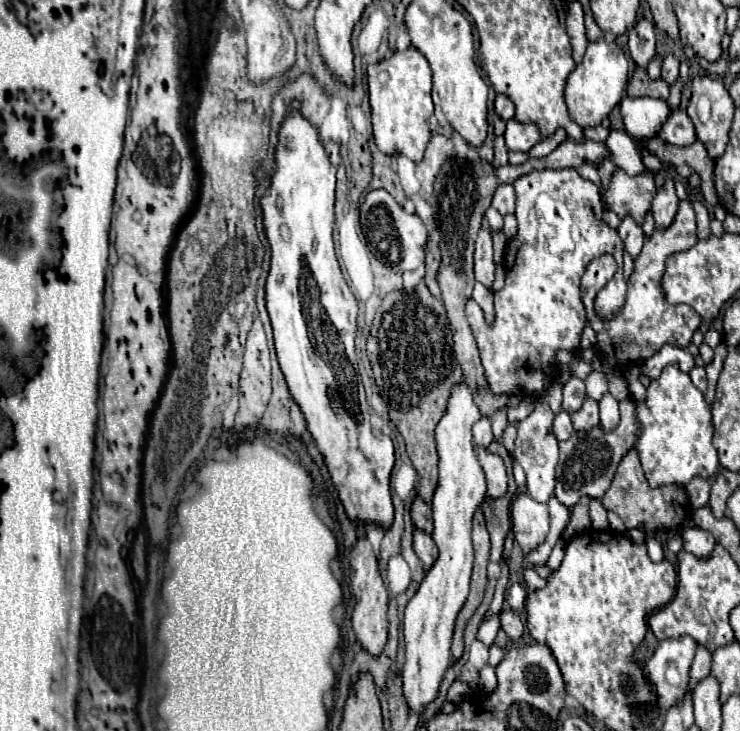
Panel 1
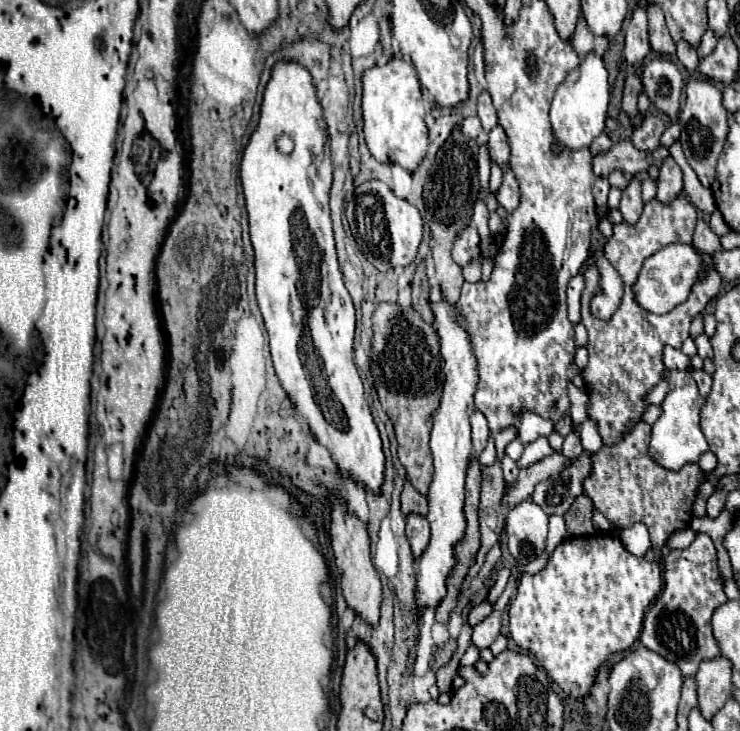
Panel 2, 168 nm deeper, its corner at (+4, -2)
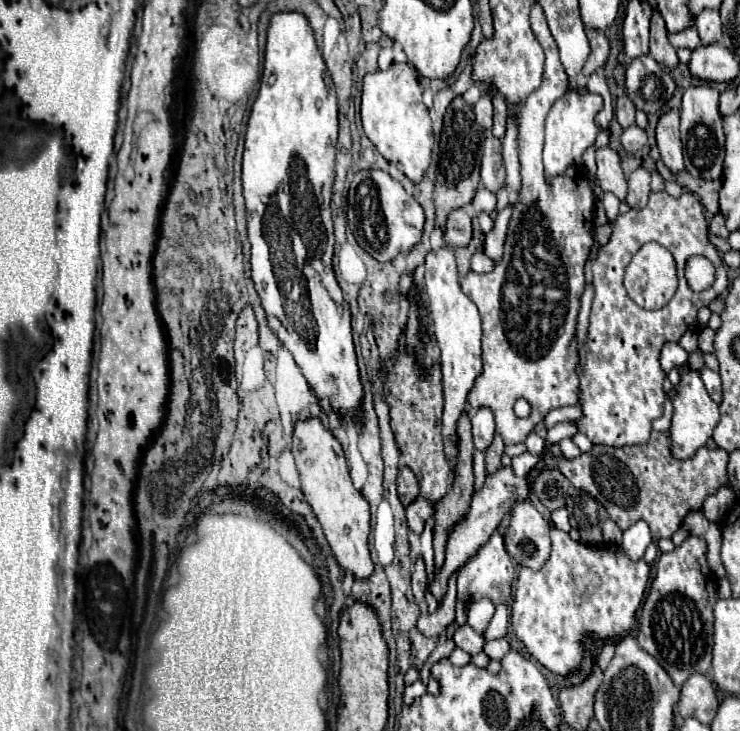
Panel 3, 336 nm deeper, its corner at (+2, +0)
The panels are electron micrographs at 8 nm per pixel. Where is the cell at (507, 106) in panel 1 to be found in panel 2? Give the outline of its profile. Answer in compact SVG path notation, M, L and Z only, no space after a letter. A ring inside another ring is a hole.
M484 90L484 92L480 94L480 98L478 98L478 118L480 118L482 128L484 128L486 132L490 132L490 130L498 124L496 108L494 108L492 98L490 98L490 94L488 94L486 90Z

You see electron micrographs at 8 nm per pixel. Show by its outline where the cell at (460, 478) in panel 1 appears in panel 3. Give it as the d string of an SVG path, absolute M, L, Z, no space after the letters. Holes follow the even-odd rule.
M442 246L438 252L426 256L426 296L428 312L432 318L434 334L440 346L440 364L442 364L442 384L444 384L444 416L442 416L442 438L444 454L452 468L458 464L458 420L466 410L468 394L474 388L476 378L482 374L482 322L474 302L460 290L458 272L454 262L454 250Z

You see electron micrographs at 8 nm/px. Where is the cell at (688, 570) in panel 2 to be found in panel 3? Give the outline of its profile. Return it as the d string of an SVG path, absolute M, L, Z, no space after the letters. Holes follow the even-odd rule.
M688 536L678 548L662 554L650 594L638 614L640 646L666 668L676 686L682 686L694 672L710 672L712 664L712 608L718 600L718 582L708 568L706 552L708 546L702 538Z

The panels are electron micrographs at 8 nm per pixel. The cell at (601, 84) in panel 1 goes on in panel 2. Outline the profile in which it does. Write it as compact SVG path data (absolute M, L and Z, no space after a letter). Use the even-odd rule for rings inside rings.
M590 52L582 64L572 70L566 80L558 86L556 96L550 108L550 126L554 132L552 150L558 154L562 148L580 150L588 148L596 136L604 132L604 120L608 116L608 100L610 100L610 84L608 84L608 70L600 56Z

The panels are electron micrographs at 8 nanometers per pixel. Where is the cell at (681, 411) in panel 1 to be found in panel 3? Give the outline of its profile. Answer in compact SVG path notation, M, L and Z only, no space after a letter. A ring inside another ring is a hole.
M690 370L680 374L680 384L676 386L676 396L674 396L672 404L674 404L674 416L672 416L672 426L668 430L668 434L670 434L670 452L676 460L688 460L712 436L712 430L720 420L718 404L714 404L712 398L708 396L708 392L706 392L706 388L700 380L700 374L690 372Z

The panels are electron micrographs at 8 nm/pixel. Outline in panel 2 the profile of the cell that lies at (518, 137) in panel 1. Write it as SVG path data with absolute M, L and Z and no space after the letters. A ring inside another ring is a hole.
M500 126L492 128L488 132L488 140L486 140L486 148L488 148L488 156L490 156L490 162L498 164L498 166L504 166L508 164L508 156L510 156L510 146L508 146L508 140L506 140L506 134Z

